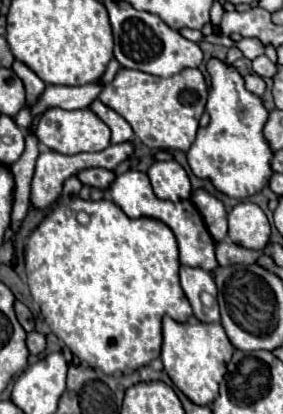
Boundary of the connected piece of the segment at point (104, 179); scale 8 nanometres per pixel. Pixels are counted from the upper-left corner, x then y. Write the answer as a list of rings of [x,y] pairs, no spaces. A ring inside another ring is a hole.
[[[89,168],[89,170],[83,170],[77,174],[77,178],[87,184],[87,186],[95,186],[95,188],[101,188],[101,190],[107,190],[109,184],[113,182],[115,174],[111,170],[105,170],[105,168]]]

